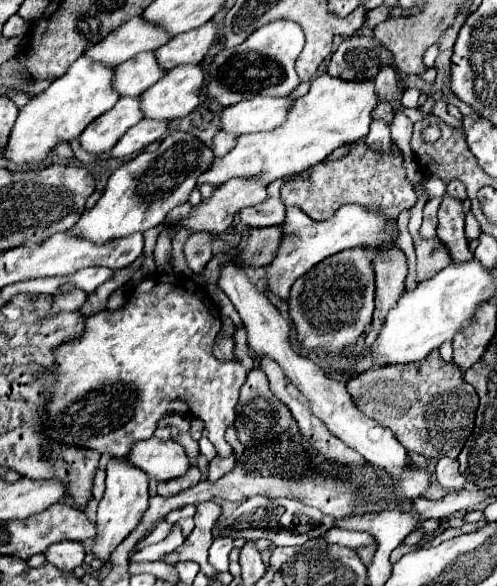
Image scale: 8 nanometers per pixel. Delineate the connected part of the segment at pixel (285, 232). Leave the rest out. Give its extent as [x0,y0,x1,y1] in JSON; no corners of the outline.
[266,205,398,301]

